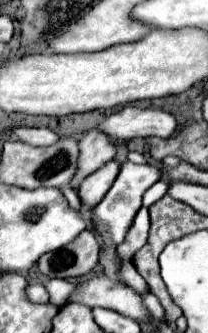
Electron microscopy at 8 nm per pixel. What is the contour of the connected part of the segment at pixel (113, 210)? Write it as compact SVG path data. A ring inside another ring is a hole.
M121 163L121 169L119 169L119 175L113 183L113 187L107 191L107 195L103 197L103 201L91 211L91 221L93 225L101 225L103 229L103 237L113 243L113 245L119 245L123 243L125 239L125 233L135 217L135 213L139 211L141 207L141 195L161 179L161 171L155 167L155 165L135 165L135 163Z

